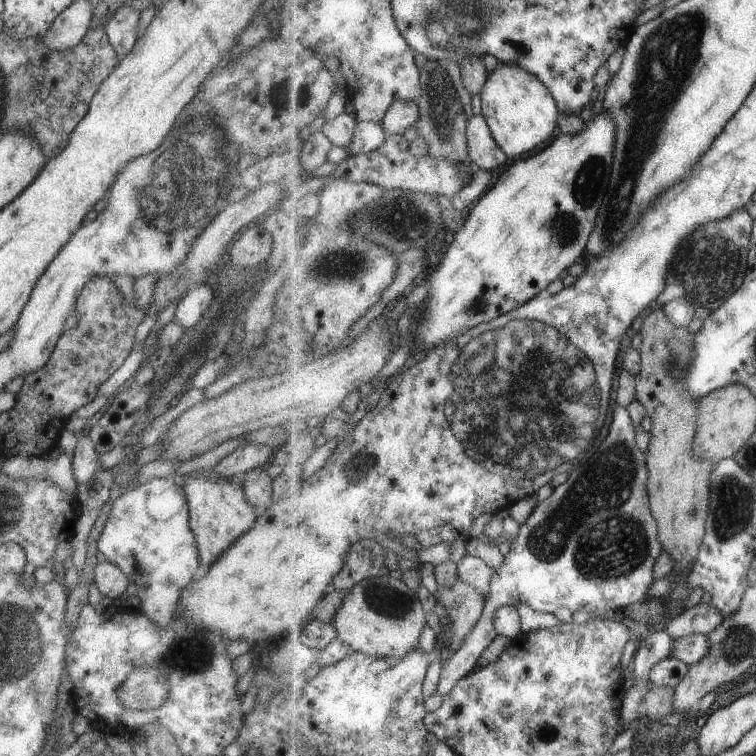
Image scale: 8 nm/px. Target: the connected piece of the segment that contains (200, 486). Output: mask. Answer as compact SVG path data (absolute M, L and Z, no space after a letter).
M198 469L181 482L188 506L188 525L193 533L202 568L207 568L231 543L253 526L258 512L245 500L242 483L220 477L213 470Z

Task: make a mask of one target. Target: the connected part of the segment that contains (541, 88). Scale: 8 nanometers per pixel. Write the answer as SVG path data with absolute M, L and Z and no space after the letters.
M515 63L498 64L492 73L488 73L487 82L479 95L481 113L487 119L496 143L507 153L511 162L519 160L519 156L529 156L529 152L543 146L549 138L553 137L553 132L558 126L560 110L552 90L549 90L549 87L533 71L525 70Z

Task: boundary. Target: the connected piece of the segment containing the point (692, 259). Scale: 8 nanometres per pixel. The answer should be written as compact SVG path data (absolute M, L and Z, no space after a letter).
M743 208L717 222L699 226L681 242L673 266L667 272L667 288L659 294L658 303L666 305L675 299L685 299L696 308L707 308L710 312L721 308L745 282L754 225L751 214Z

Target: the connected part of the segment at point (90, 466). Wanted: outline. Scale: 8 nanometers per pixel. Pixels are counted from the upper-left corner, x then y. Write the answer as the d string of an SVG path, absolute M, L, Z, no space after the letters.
M82 431L73 434L76 438L74 453L72 454L72 478L76 483L87 482L93 473L100 468L98 454L88 435Z

